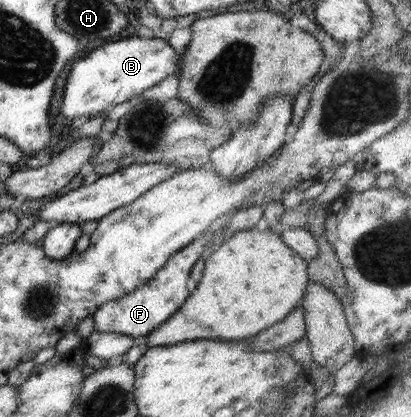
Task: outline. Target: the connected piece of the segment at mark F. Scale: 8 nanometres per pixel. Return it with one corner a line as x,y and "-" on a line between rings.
253,205
240,209
231,216
223,218
215,229
207,232
204,238
194,240
192,243
174,254
166,265
148,282
140,285
134,292
126,294
114,301
108,301
100,305
94,314
95,327
98,332
110,332
130,336
136,341
141,341
150,335
162,323
166,322
190,296
191,290
187,286
192,268
196,262
206,259
208,250
212,246
218,246
216,242
224,240
226,236
239,231
255,229
263,217
263,206

